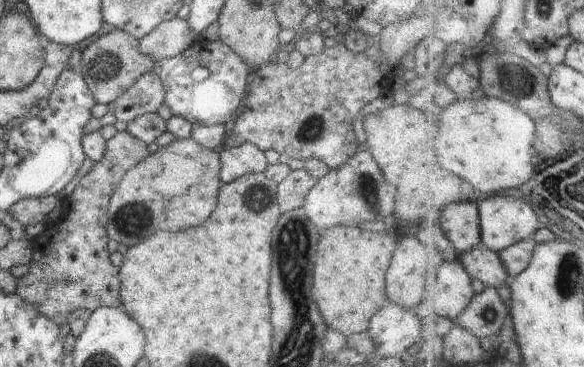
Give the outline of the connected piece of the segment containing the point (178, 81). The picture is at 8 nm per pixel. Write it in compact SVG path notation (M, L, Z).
M197 38L189 48L174 57L155 62L152 71L162 82L163 103L192 125L224 124L229 126L244 105L250 67L225 43Z

